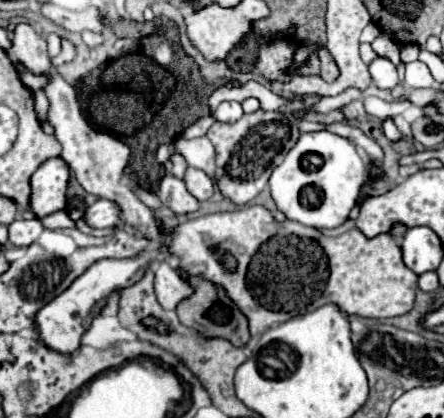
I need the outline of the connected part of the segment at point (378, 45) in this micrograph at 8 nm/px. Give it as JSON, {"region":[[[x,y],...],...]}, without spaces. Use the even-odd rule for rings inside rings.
{"region":[[[377,37],[377,39],[371,43],[371,47],[373,47],[373,51],[375,51],[377,55],[387,55],[395,66],[398,66],[401,63],[400,49],[397,47],[395,41]]]}

